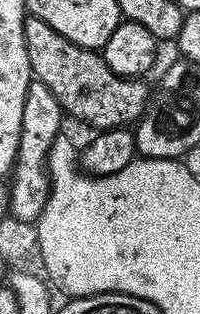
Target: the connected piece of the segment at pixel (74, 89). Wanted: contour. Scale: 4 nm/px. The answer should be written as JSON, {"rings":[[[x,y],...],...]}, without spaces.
{"rings":[[[27,16],[24,23],[24,43],[28,47],[30,72],[78,121],[95,125],[95,130],[121,129],[133,126],[142,120],[151,100],[151,90],[146,90],[146,81],[121,77],[104,63],[101,52],[85,49],[52,31],[48,23],[39,17]]]}

